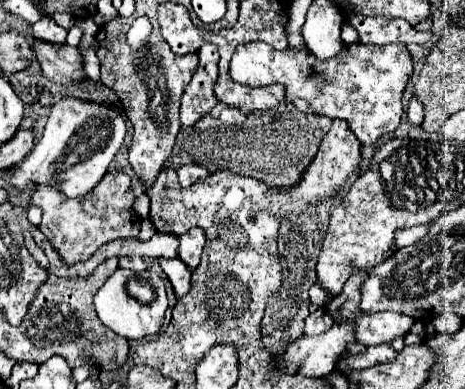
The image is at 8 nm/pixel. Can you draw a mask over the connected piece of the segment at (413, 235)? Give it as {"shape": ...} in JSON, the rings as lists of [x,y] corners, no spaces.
{"shape":[[[417,225],[417,227],[409,227],[409,229],[397,229],[395,231],[395,245],[397,247],[407,247],[413,245],[415,241],[419,241],[421,237],[427,235],[429,225]]]}

